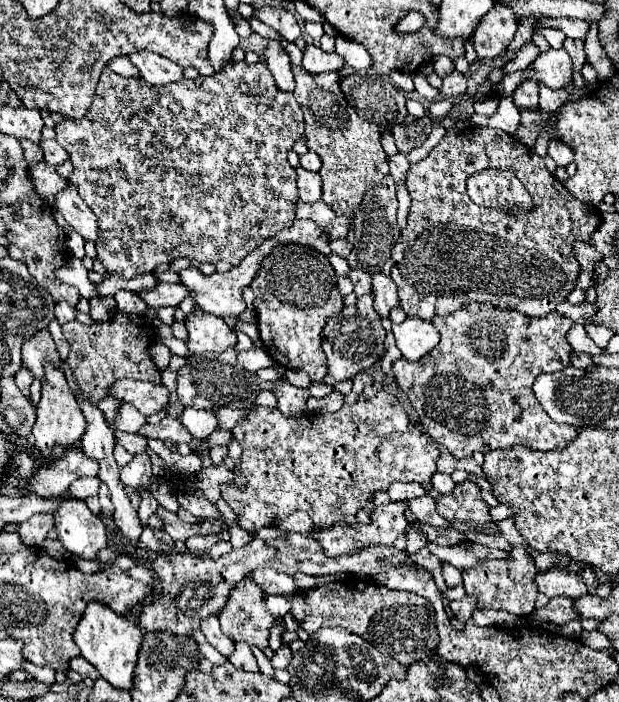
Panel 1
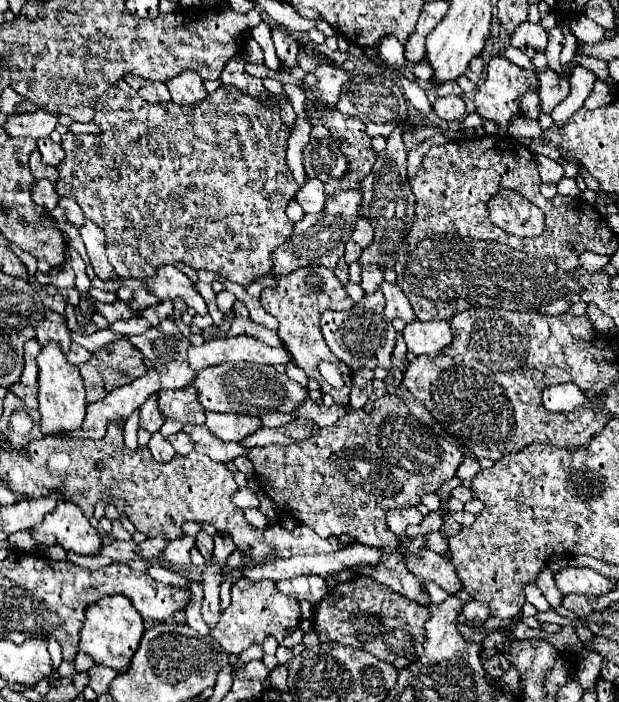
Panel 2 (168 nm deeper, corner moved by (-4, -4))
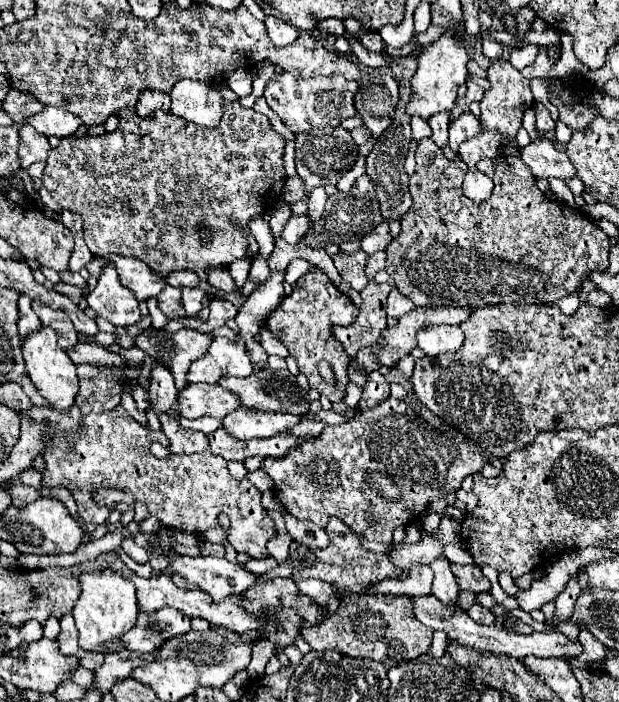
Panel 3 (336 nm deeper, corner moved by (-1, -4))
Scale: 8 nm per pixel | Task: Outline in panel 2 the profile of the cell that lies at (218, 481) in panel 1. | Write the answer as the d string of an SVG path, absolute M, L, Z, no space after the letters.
M239 487L237 489L237 495L233 497L233 503L241 509L247 509L247 507L259 507L259 499L253 491L245 489L245 487Z

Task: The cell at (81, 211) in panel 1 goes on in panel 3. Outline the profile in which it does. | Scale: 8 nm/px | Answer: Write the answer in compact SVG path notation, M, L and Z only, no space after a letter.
M108 265L102 271L96 289L86 295L86 301L88 307L92 307L100 317L116 327L128 327L142 317L138 309L138 299L132 291L120 285L114 265Z

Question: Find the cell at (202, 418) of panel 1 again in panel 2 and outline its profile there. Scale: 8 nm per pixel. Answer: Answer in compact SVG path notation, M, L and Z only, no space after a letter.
M207 413L207 429L223 441L239 441L259 429L259 417L239 413Z

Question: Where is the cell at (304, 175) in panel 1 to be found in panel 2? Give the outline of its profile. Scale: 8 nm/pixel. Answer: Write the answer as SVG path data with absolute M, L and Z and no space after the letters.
M305 179L303 187L297 191L295 199L303 207L305 213L319 213L325 205L323 183L319 179Z

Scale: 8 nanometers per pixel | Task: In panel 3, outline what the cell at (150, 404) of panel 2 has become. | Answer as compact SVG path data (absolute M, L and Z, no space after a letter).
M160 361L152 363L152 381L150 381L148 395L150 395L152 409L156 413L168 411L178 397L178 389L174 385L174 377L170 375L170 367L166 367Z

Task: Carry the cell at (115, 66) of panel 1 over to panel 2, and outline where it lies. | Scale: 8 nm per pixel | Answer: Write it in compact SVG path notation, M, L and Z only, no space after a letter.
M125 75L125 81L137 91L137 95L149 103L165 103L169 101L169 91L161 81L145 81L135 75Z

